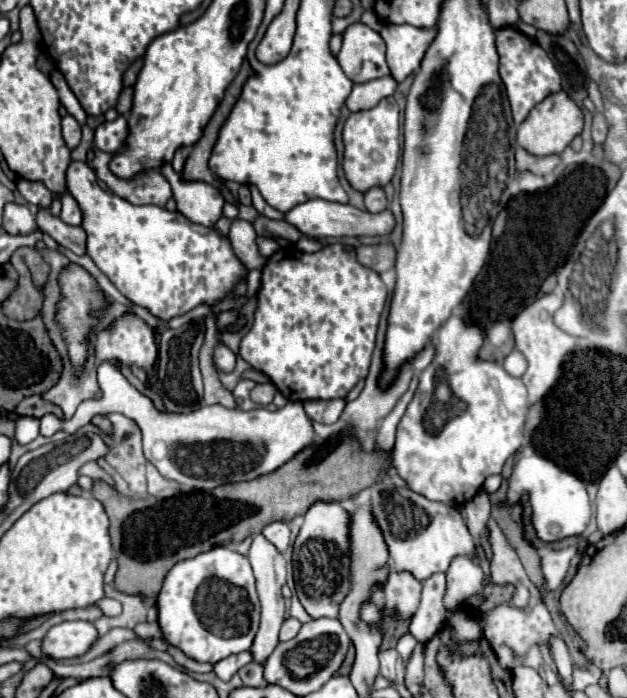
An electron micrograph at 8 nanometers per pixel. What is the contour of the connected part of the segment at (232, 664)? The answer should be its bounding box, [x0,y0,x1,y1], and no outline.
[214,652,252,680]

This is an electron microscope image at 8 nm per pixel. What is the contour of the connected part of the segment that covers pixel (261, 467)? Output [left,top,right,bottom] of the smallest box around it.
[40,362,314,490]

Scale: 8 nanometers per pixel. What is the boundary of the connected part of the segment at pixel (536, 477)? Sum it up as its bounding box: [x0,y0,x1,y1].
[506,456,590,542]

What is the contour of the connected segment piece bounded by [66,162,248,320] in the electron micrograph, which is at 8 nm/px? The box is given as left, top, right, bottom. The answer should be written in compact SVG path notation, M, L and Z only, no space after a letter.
M72 162L66 172L68 190L82 208L82 228L88 234L86 254L94 264L112 280L112 284L134 304L150 310L156 318L170 320L184 316L192 308L206 304L212 306L218 300L234 294L240 280L248 276L246 266L234 254L230 238L220 234L216 228L192 224L178 212L168 212L160 206L134 206L106 190L96 182L94 170L84 162Z

